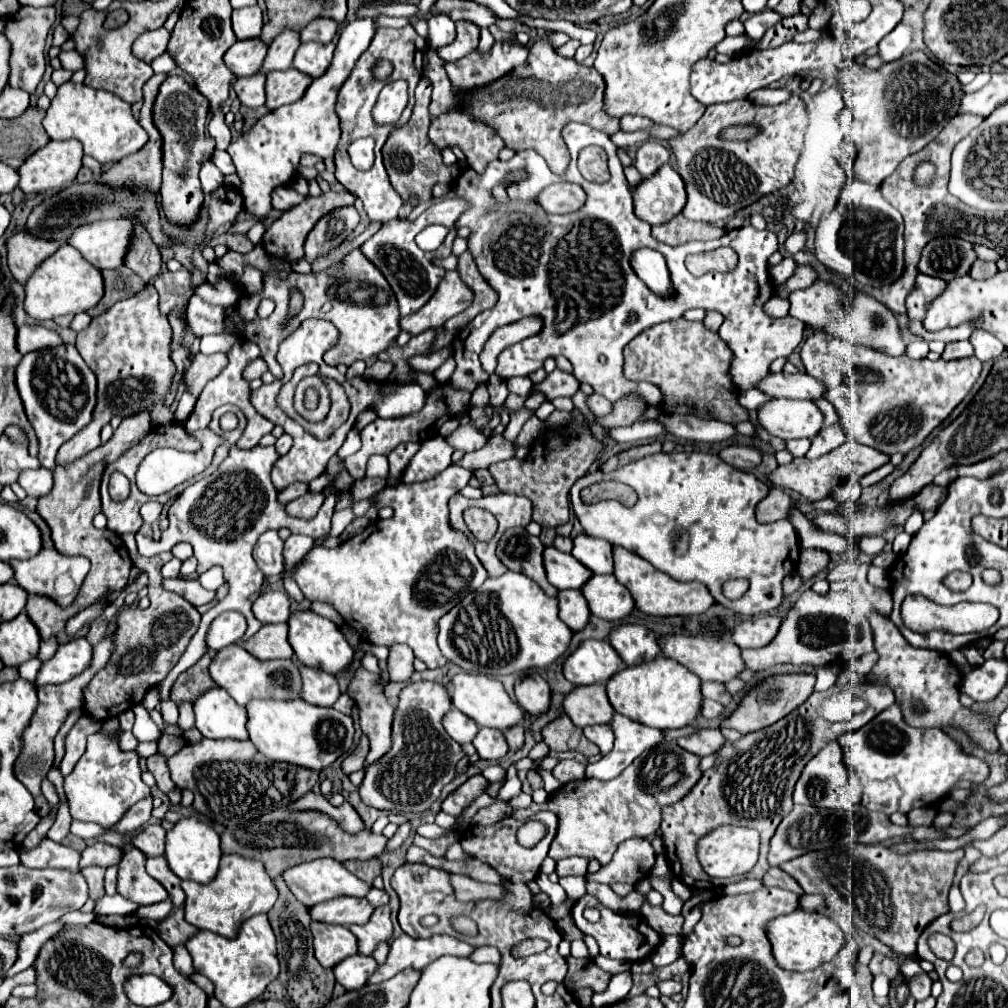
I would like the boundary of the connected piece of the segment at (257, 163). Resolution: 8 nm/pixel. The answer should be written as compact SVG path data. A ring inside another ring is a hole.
M356 18L348 22L344 30L340 32L330 68L310 84L306 94L294 104L268 112L252 126L250 132L244 132L234 144L228 146L228 154L232 156L236 174L242 180L240 194L244 198L244 208L248 212L260 218L270 212L270 192L276 186L284 186L292 182L302 154L314 154L318 158L332 158L334 148L340 140L340 122L334 110L338 90L342 82L348 78L356 60L370 46L374 34L376 34L374 18Z

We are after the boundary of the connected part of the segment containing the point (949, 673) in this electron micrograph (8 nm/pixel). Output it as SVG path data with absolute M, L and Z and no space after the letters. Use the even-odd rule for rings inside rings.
M878 610L870 612L870 628L874 634L874 650L880 656L870 676L878 678L882 684L892 688L892 692L896 694L896 702L902 710L902 716L908 724L912 724L914 728L954 726L964 730L984 752L998 750L998 740L994 736L994 718L972 712L960 704L958 696L962 684L962 670L958 670L958 666L946 654L928 648L914 648L904 640L900 630ZM914 698L930 698L930 710L918 716L914 712Z

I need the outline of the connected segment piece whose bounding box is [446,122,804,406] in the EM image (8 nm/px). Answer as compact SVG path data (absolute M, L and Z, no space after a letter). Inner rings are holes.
M570 122L566 124L566 128L562 128L562 138L570 150L570 164L566 168L566 172L562 176L552 174L546 160L534 152L534 150L522 150L518 152L512 160L502 162L502 160L492 160L486 168L484 174L474 172L470 166L460 170L460 176L454 180L454 184L450 186L450 192L446 194L446 198L466 198L472 206L462 214L462 226L470 228L470 236L468 236L468 252L474 256L474 264L478 266L480 274L484 276L484 280L496 290L498 294L498 302L494 304L494 308L480 312L470 324L468 324L468 336L464 338L464 346L462 346L462 336L460 336L460 346L452 346L454 358L456 358L456 370L450 378L450 384L454 388L460 390L476 390L476 386L480 382L488 380L488 374L482 370L480 366L480 352L484 342L490 338L490 334L510 322L516 322L520 318L526 316L540 316L544 326L536 336L530 336L518 344L508 346L506 350L502 350L502 354L498 356L498 366L496 366L496 376L508 380L512 376L528 376L530 372L542 368L546 358L554 358L554 356L566 356L572 366L574 366L574 376L580 382L588 382L596 394L602 394L604 398L608 398L610 402L616 402L618 398L622 398L624 394L636 392L642 394L646 398L646 402L650 406L660 406L662 404L662 392L658 386L652 386L648 382L630 382L624 378L622 374L622 350L624 346L644 328L650 328L654 324L660 322L668 322L668 320L676 320L682 316L684 310L690 308L714 308L718 312L722 312L724 316L724 324L722 324L722 340L728 344L728 348L732 350L732 364L730 364L730 374L734 380L734 386L738 390L746 390L746 388L754 388L754 384L758 380L762 380L768 372L770 372L770 364L784 356L788 358L794 348L802 342L804 336L804 322L792 318L792 316L784 316L784 318L770 318L764 314L762 304L772 298L774 288L770 284L770 276L768 276L768 258L778 250L778 242L776 242L776 234L774 232L766 232L766 230L756 230L752 226L742 226L736 228L732 232L726 232L724 236L716 238L716 240L708 240L708 242L686 242L682 246L668 246L662 244L658 240L652 238L650 234L650 224L646 224L644 220L640 220L634 210L632 210L632 194L630 194L630 186L624 178L622 172L622 164L616 156L616 146L610 142L608 134L600 132L600 130L592 130L588 124L578 124L578 122ZM588 144L596 144L600 146L606 156L608 156L608 170L610 170L610 180L604 184L594 184L582 178L582 174L576 168L576 158L578 152L588 146ZM524 168L528 172L528 178L520 184L514 184L512 188L508 188L508 204L498 206L492 198L492 188L494 184L498 184L500 180L504 180L504 176L510 170L520 170ZM552 182L576 182L584 188L584 192L588 194L586 204L572 214L564 214L564 216L546 216L544 210L538 206L538 194L542 192L542 188L546 188ZM720 246L730 246L736 254L738 254L738 266L734 272L728 274L704 274L700 278L692 276L686 266L684 266L684 258L688 254L696 254L696 252L706 252L706 250L716 250ZM636 248L654 248L658 252L664 254L668 270L670 270L670 278L672 286L674 286L674 296L672 298L660 298L656 296L632 270L630 266L630 254ZM630 314L636 314L634 324L630 324Z

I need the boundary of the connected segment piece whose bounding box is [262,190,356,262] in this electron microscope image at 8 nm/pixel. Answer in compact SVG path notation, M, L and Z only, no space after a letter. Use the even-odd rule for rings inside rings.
M342 190L342 192L322 192L320 196L306 196L298 206L294 206L294 208L290 208L290 210L286 210L268 230L266 230L266 234L264 234L264 248L266 248L266 252L270 254L270 256L276 256L276 258L280 258L280 260L286 260L286 262L296 262L296 260L300 260L302 256L304 256L304 240L306 240L306 236L308 236L308 232L314 228L314 224L324 216L324 214L328 214L330 210L334 210L334 208L338 208L338 206L350 206L350 204L354 204L356 202L356 196L352 194L352 192L346 192L346 190Z

